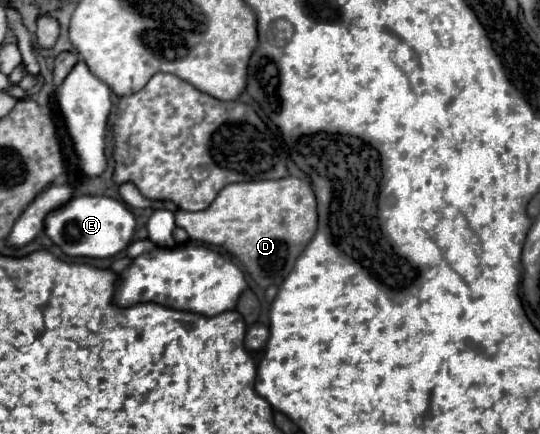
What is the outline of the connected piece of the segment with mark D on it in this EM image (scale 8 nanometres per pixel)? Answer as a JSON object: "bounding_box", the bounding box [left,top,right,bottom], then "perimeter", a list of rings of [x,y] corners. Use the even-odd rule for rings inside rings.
{"bounding_box":[175,177,317,287],"perimeter":[[[283,177],[283,179],[271,179],[271,181],[243,181],[243,183],[231,183],[223,187],[213,203],[203,211],[175,211],[175,223],[177,227],[183,227],[191,239],[203,241],[209,245],[217,245],[227,249],[231,255],[235,255],[245,271],[251,275],[251,279],[261,285],[279,287],[285,277],[291,273],[297,257],[307,247],[311,237],[317,229],[317,205],[315,205],[315,193],[311,189],[310,182],[297,177]]]}

